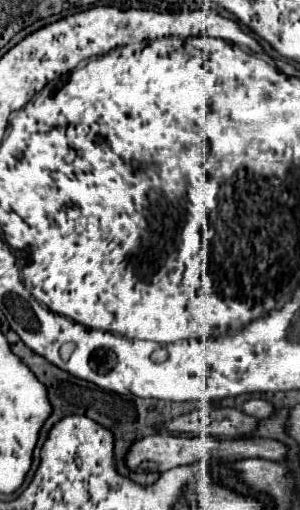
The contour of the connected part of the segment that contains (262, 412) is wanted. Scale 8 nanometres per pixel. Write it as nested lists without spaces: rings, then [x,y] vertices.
[[[251,398],[251,400],[245,400],[241,404],[241,410],[247,416],[253,416],[253,418],[261,420],[261,418],[267,418],[267,416],[273,414],[273,404],[267,402],[267,400],[261,400],[261,398]]]

